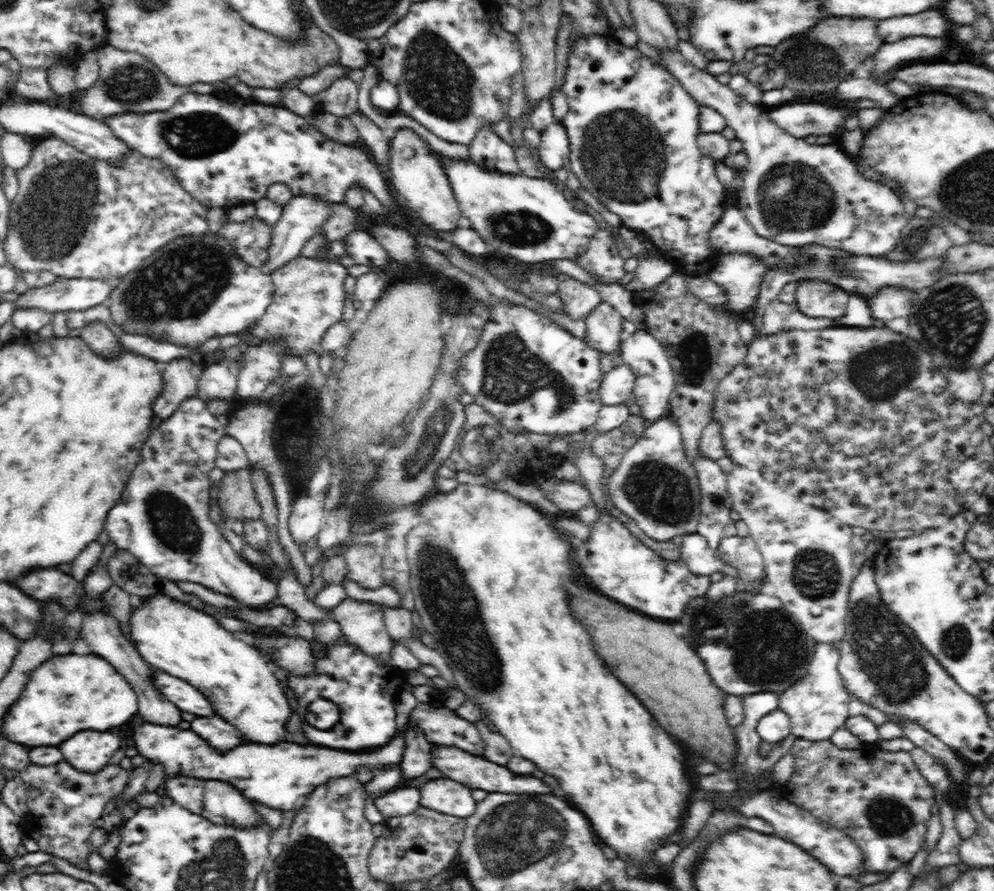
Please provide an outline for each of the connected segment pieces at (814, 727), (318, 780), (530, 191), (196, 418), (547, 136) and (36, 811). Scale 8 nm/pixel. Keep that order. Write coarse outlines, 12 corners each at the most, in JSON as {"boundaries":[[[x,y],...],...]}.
{"boundaries":[[[817,643],[806,676],[779,693],[797,738],[822,743],[854,699],[837,644]],[[144,721],[139,755],[164,776],[231,784],[292,811],[321,784],[402,762],[405,732],[362,752],[298,742],[216,751]],[[434,157],[489,255],[574,259],[598,222],[550,179]],[[225,417],[150,431],[103,530],[152,573],[255,610],[277,585],[210,518]],[[558,121],[541,132],[537,150],[549,170],[567,167],[570,141]],[[62,759],[19,772],[24,837],[86,861],[94,822],[130,771],[78,771]]]}

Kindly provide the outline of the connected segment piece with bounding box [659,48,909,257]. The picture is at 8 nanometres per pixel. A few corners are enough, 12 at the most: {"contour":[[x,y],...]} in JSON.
{"contour":[[678,48],[659,55],[748,164],[759,236],[886,257],[901,199],[838,146],[790,136]]}

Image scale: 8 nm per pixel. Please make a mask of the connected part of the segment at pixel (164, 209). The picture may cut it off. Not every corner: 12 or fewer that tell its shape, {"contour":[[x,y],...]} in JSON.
{"contour":[[51,136],[16,172],[12,265],[116,282],[208,208],[160,159]]}

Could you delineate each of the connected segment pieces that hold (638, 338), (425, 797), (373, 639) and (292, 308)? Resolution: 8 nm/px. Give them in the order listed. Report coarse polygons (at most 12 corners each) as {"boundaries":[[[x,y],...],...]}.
{"boundaries":[[[637,330],[620,344],[647,423],[668,415],[673,371],[664,346]],[[438,778],[422,786],[421,807],[458,818],[475,814],[472,790]],[[346,597],[330,610],[348,643],[390,663],[380,603]],[[298,256],[272,271],[250,328],[287,352],[322,355],[342,318],[347,262]]]}

